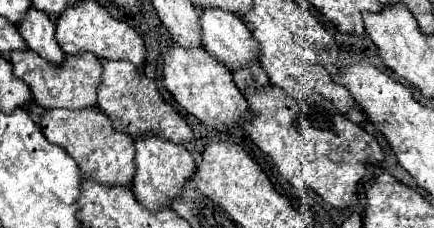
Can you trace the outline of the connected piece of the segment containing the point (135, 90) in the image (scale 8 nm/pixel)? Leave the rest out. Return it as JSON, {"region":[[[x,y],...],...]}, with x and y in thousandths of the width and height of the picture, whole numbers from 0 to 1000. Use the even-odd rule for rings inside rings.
{"region":[[[253,259],[230,268],[235,268],[235,355],[226,373],[226,461],[244,504],[253,504],[267,531],[267,566],[281,566],[304,601],[327,583],[364,583],[369,601],[382,601],[410,636],[442,618],[447,592],[429,522],[401,478],[401,461],[378,443],[355,346],[346,346],[323,294],[304,285],[300,268],[253,268]]]}

